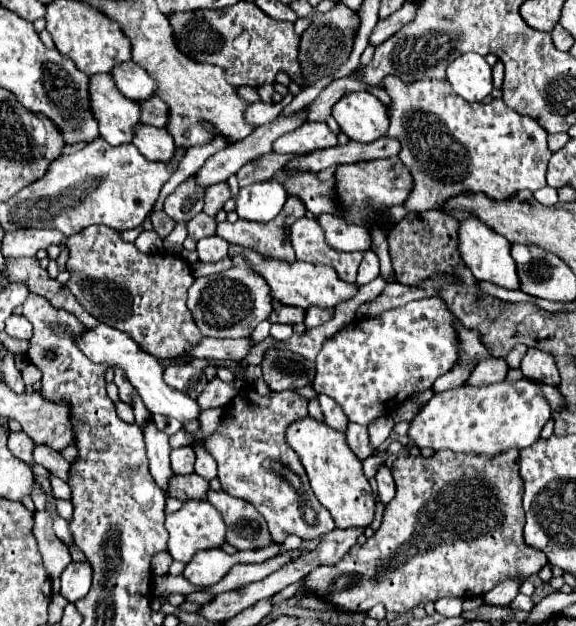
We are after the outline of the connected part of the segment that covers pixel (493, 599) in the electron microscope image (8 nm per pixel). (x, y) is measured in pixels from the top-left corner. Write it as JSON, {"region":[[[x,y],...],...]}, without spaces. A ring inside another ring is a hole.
{"region":[[[503,580],[493,590],[489,590],[483,596],[483,600],[493,606],[509,606],[515,600],[515,596],[519,594],[519,586],[521,586],[521,582],[517,582],[517,580]]]}

